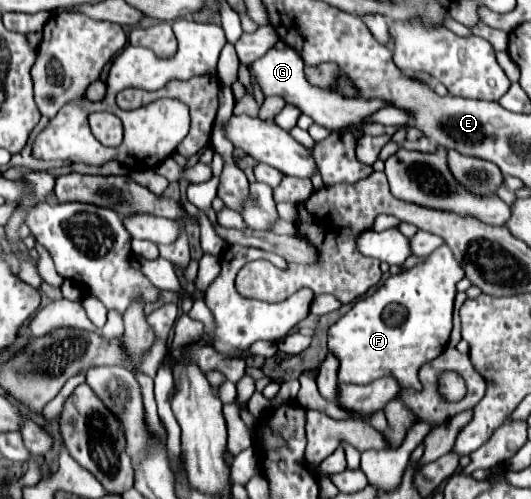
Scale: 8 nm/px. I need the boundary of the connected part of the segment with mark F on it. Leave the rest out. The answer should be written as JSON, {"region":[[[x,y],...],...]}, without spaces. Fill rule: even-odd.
{"region":[[[444,244],[434,250],[424,264],[418,264],[410,270],[402,270],[396,276],[390,276],[372,296],[360,298],[336,324],[328,328],[328,348],[338,356],[338,382],[346,384],[370,384],[382,376],[394,376],[402,388],[422,390],[418,380],[418,370],[424,362],[434,360],[442,354],[450,330],[452,330],[452,306],[456,296],[456,282],[464,278],[464,270],[454,260],[450,248]]]}

